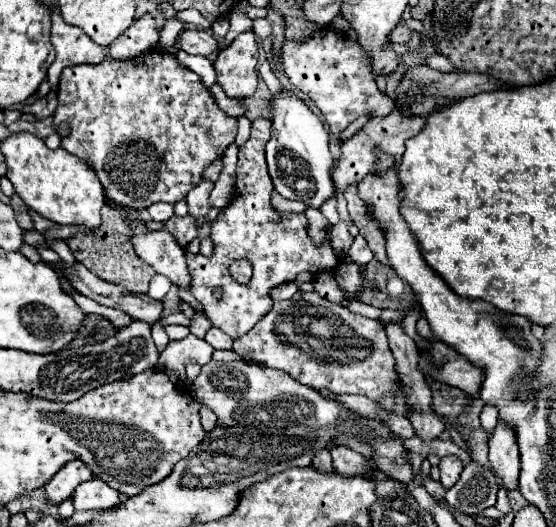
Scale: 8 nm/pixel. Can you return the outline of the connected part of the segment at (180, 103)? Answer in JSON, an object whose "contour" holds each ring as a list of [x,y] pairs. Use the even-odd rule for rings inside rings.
{"contour":[[[160,50],[144,52],[134,60],[104,60],[102,64],[70,66],[62,72],[58,84],[58,108],[54,126],[62,122],[72,126],[72,134],[62,138],[62,148],[84,160],[98,176],[106,200],[134,210],[148,204],[176,204],[202,180],[202,170],[210,166],[234,142],[238,120],[226,116],[214,102],[202,80],[180,66],[176,56]]]}

